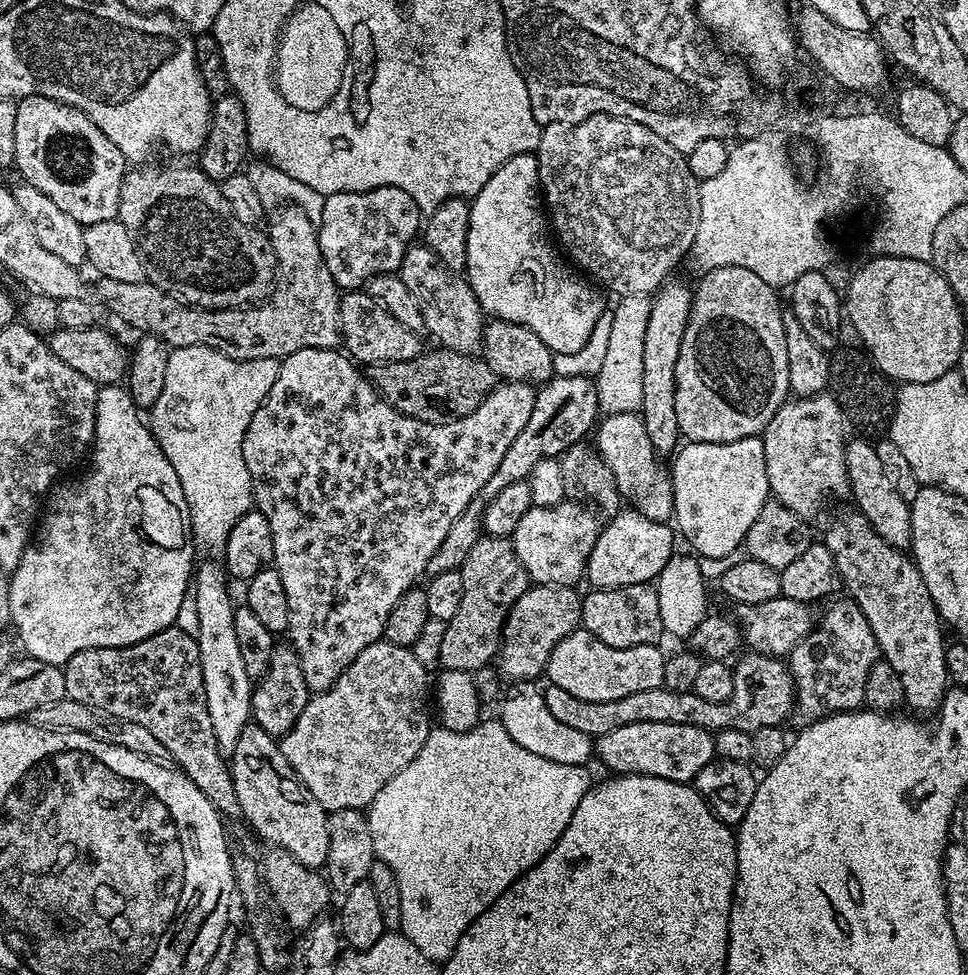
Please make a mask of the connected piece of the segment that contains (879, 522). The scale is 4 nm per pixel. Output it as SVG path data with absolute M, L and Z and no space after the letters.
M849 439L844 446L846 454L846 474L850 496L856 499L855 507L874 526L874 530L883 540L890 542L890 546L901 550L912 547L912 527L910 518L912 510L909 501L901 498L898 490L894 490L886 470L882 470L882 461L878 459L875 447L867 439Z

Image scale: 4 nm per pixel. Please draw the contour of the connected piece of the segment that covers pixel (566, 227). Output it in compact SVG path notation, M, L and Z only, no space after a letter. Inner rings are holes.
M599 112L577 124L545 124L534 155L538 162L542 199L546 205L547 215L550 217L551 227L554 229L555 239L558 241L559 247L570 257L570 260L570 255L572 255L571 263L581 273L591 277L597 285L605 284L610 291L616 292L617 297L648 296L655 293L660 285L671 277L668 275L679 266L680 259L691 253L692 243L698 234L698 222L700 221L700 180L692 173L691 166L684 161L687 160L685 153L674 150L674 146L670 146L670 142L658 138L658 134L654 134L646 126L633 120L625 120L623 116L610 116L607 112Z

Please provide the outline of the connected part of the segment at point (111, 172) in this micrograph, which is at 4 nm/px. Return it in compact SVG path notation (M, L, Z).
M27 96L16 109L15 171L82 226L117 219L126 161L122 150L94 126L91 116L45 96Z

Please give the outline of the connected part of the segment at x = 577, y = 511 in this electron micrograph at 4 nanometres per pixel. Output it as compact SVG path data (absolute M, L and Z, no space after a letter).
M565 499L558 506L530 507L517 522L510 539L533 585L576 586L585 579L587 560L601 529L601 517L591 507Z

